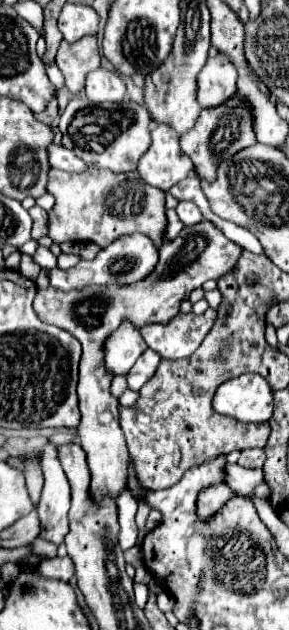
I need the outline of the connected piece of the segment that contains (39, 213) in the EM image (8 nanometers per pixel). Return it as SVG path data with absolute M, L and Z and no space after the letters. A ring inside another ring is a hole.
M33 206L33 208L29 210L29 214L31 214L31 218L33 218L31 236L33 236L35 240L39 240L41 236L47 236L47 212L45 212L43 208L39 208L39 206Z

